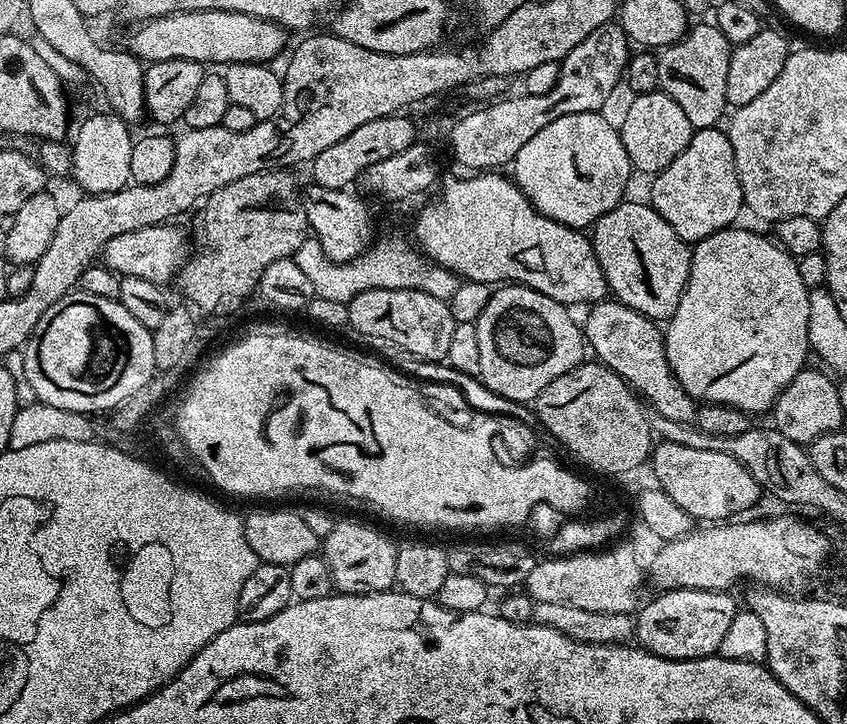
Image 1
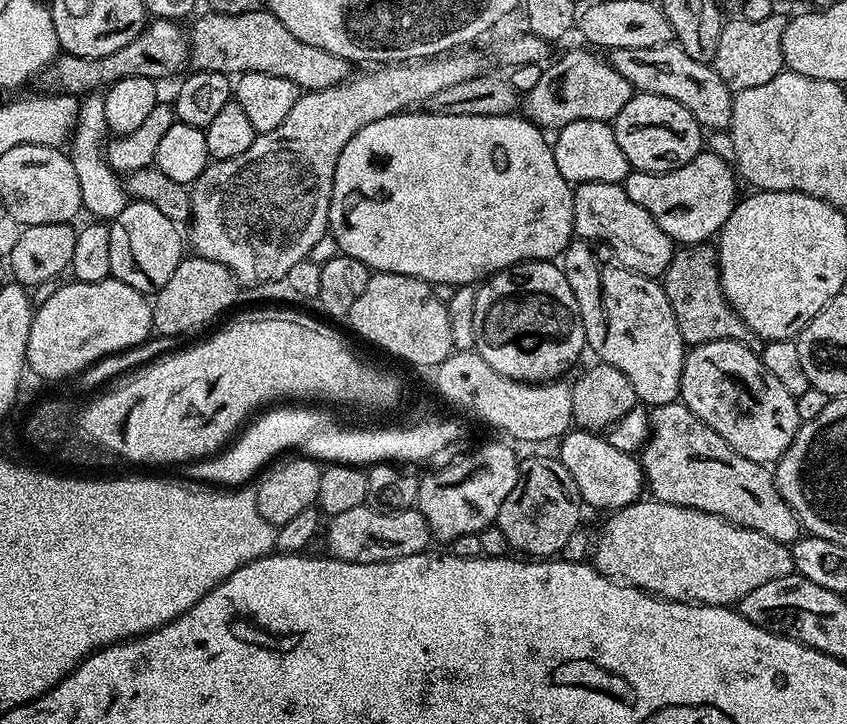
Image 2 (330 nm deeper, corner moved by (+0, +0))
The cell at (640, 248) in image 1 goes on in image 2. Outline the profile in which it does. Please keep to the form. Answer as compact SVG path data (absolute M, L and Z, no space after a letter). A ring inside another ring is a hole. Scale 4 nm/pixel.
M606 182L577 184L572 193L572 209L574 210L572 231L579 239L589 242L601 240L602 243L608 244L609 250L616 255L615 263L621 268L629 268L631 272L637 272L643 276L663 277L664 271L670 266L674 241L668 237L666 230L662 230L662 226L658 226L658 222L654 222L654 218L650 218L650 214L646 214L646 210L642 210L642 206L638 206L638 202L631 200L623 184Z

